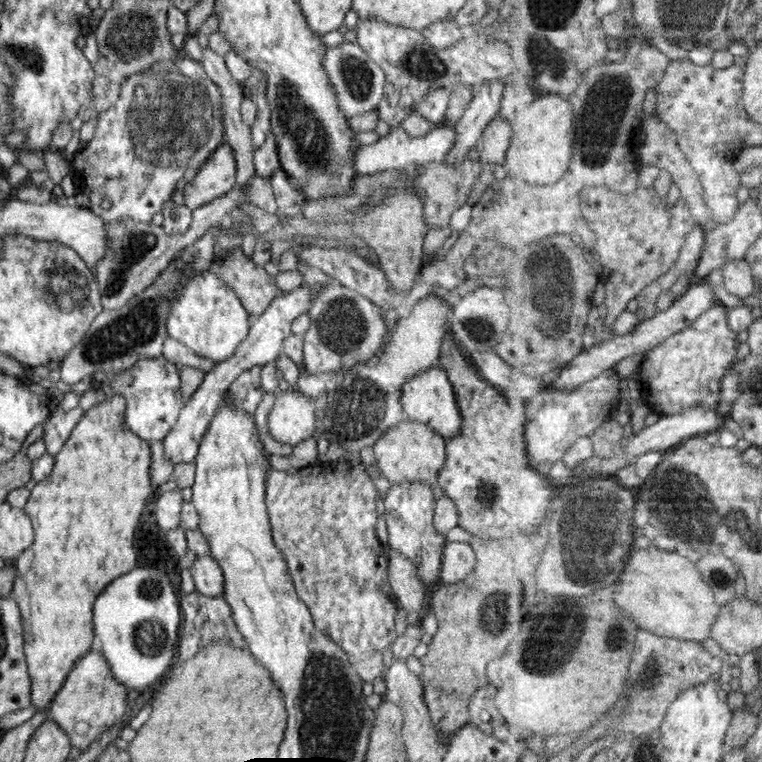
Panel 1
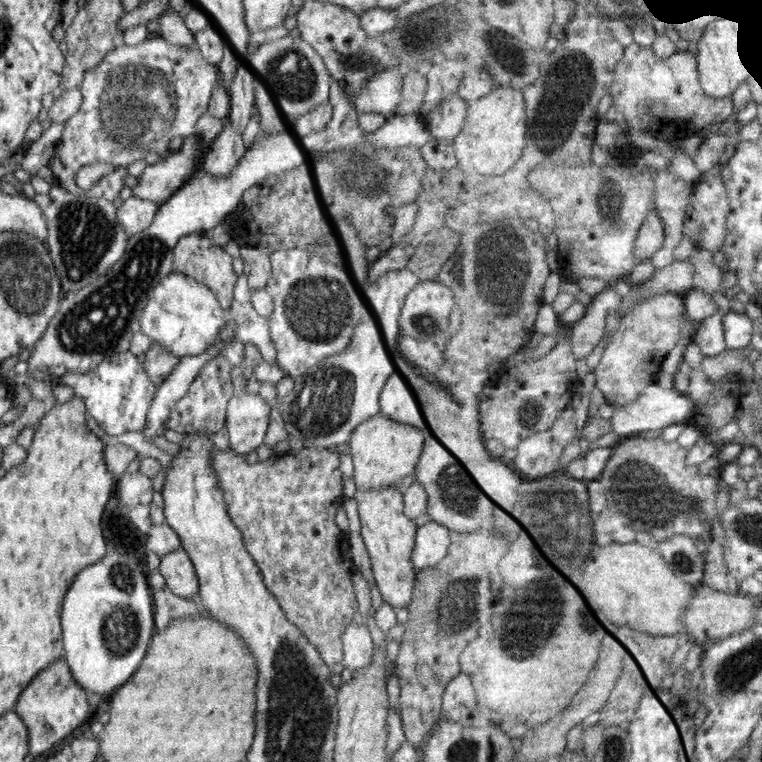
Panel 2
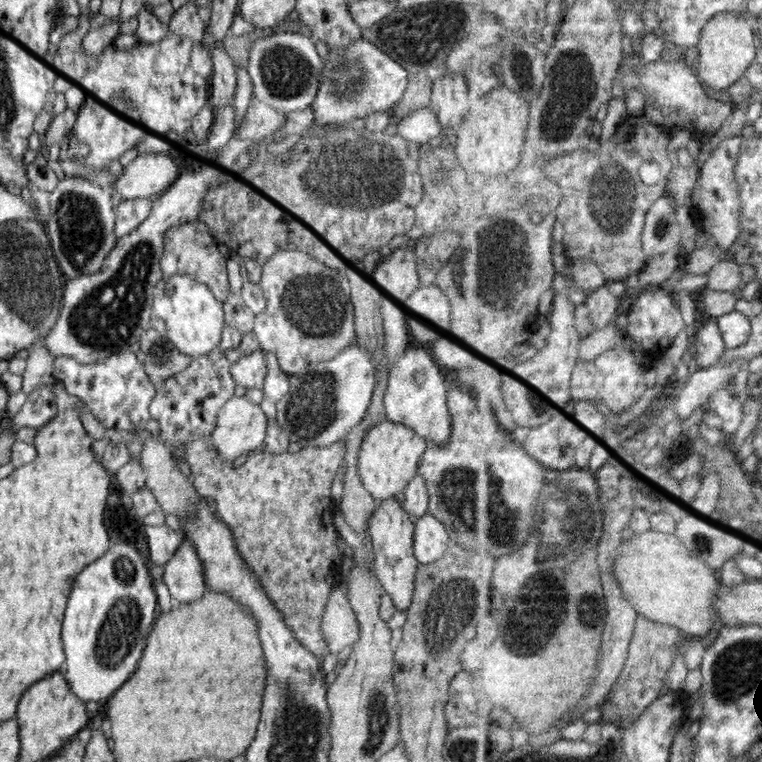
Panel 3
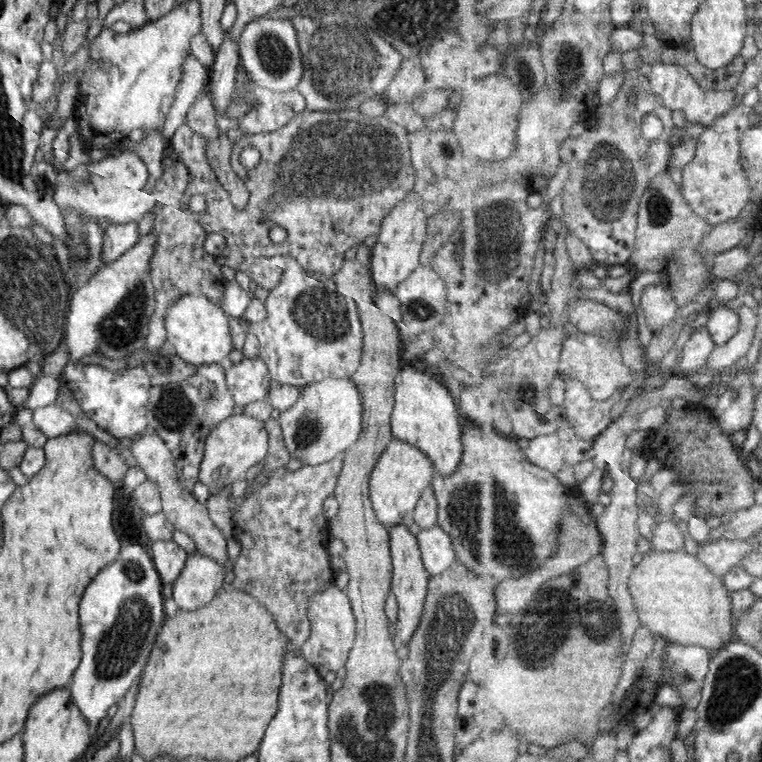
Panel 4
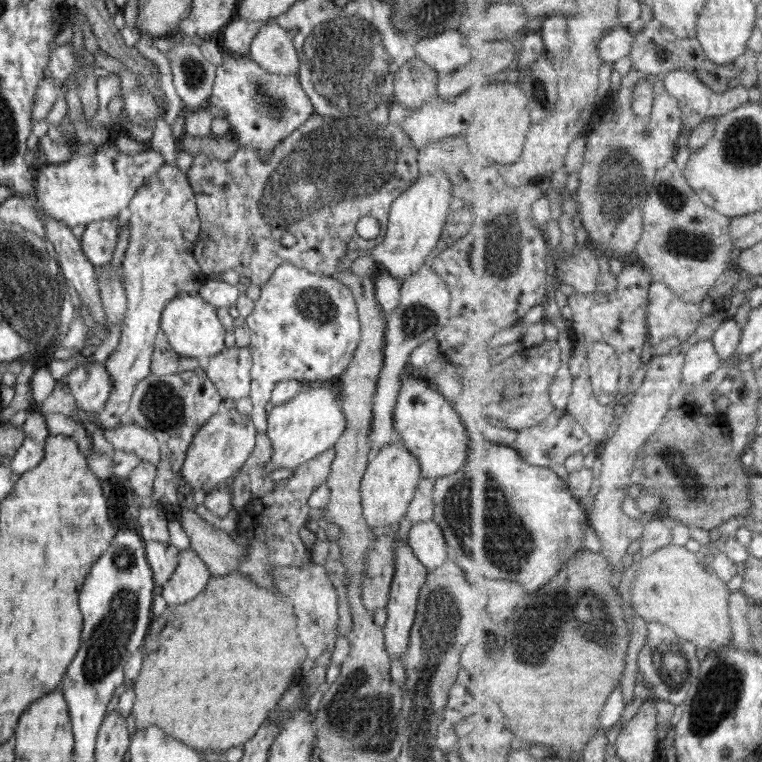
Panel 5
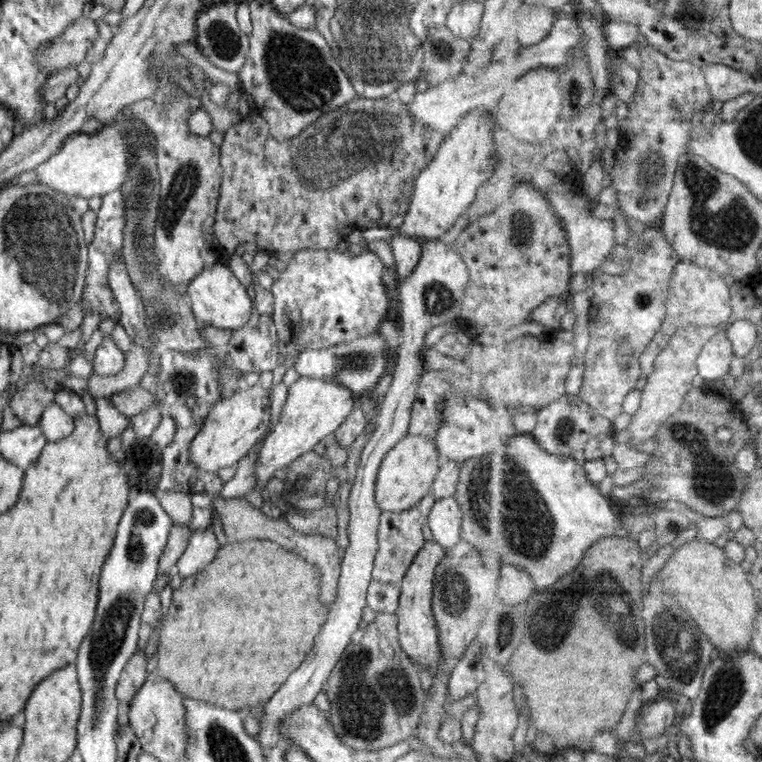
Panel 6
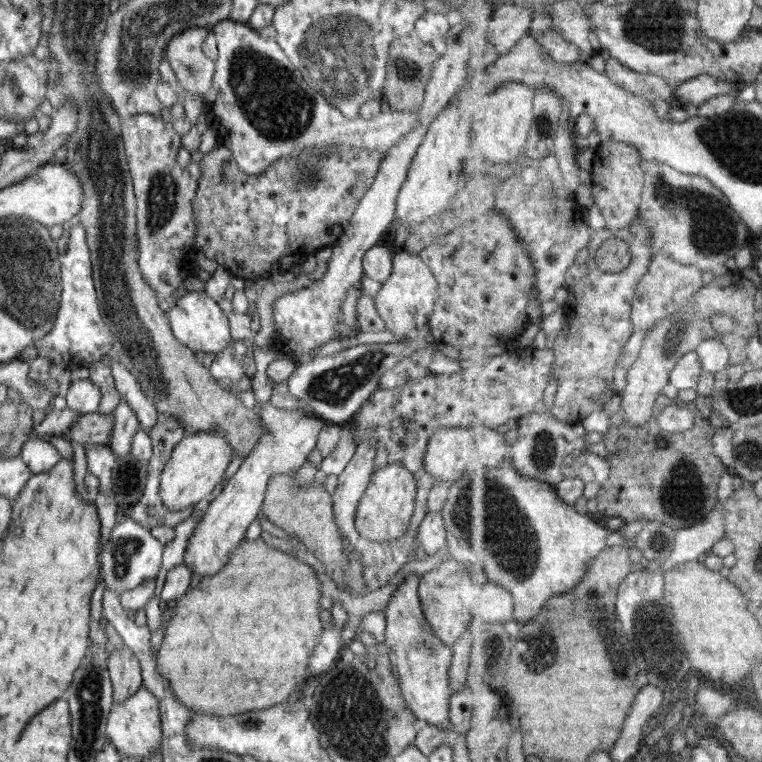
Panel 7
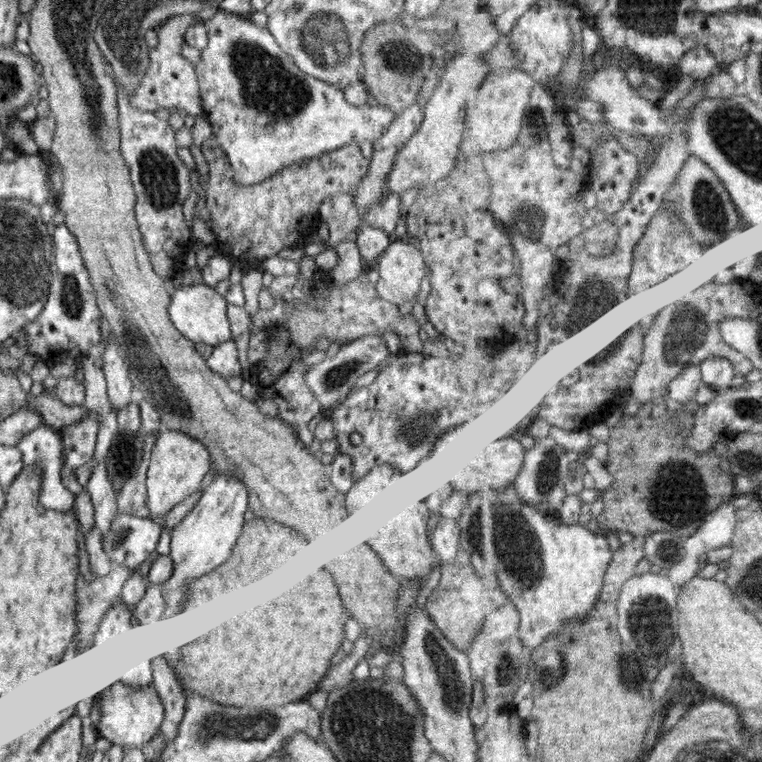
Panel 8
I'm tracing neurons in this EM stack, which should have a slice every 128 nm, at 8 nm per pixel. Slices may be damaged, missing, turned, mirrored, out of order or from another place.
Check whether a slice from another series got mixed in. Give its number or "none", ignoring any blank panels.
none

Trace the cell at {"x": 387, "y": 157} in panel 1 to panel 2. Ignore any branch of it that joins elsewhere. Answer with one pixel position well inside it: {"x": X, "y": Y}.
{"x": 100, "y": 320}

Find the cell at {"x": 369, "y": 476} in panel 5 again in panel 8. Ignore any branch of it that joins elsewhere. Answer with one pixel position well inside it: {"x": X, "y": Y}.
{"x": 396, "y": 526}

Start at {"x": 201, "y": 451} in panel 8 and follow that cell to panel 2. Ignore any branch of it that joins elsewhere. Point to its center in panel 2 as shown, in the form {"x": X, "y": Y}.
{"x": 248, "y": 418}

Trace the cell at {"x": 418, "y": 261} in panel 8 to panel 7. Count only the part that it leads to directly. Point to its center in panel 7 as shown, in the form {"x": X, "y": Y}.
{"x": 407, "y": 299}

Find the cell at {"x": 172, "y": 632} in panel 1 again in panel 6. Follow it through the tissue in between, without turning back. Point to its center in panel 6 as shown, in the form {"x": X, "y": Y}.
{"x": 128, "y": 577}

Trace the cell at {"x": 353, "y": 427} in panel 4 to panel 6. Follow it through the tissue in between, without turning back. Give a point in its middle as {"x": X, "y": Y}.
{"x": 315, "y": 408}

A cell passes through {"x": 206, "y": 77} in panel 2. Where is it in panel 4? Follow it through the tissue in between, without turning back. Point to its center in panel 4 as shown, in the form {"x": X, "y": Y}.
{"x": 136, "y": 93}

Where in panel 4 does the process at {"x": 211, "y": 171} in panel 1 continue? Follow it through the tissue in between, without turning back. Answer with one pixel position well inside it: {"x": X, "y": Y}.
{"x": 125, "y": 196}

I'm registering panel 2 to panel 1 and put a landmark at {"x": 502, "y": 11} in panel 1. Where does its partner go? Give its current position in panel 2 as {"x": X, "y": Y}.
{"x": 454, "y": 4}

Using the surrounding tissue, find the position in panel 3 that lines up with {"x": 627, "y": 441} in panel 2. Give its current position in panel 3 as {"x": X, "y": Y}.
{"x": 626, "y": 446}

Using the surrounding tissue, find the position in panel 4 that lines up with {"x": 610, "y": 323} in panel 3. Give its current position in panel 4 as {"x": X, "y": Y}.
{"x": 604, "y": 313}

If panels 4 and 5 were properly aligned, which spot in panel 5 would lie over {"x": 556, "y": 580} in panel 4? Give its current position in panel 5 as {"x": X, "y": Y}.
{"x": 547, "y": 575}

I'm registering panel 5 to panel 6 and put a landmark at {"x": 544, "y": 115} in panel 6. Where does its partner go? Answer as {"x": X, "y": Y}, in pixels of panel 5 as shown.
{"x": 514, "y": 132}

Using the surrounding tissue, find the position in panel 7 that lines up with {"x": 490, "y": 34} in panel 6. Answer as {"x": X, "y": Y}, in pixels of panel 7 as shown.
{"x": 457, "y": 53}

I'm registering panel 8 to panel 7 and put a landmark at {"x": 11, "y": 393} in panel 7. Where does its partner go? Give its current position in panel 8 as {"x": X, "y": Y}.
{"x": 3, "y": 380}

